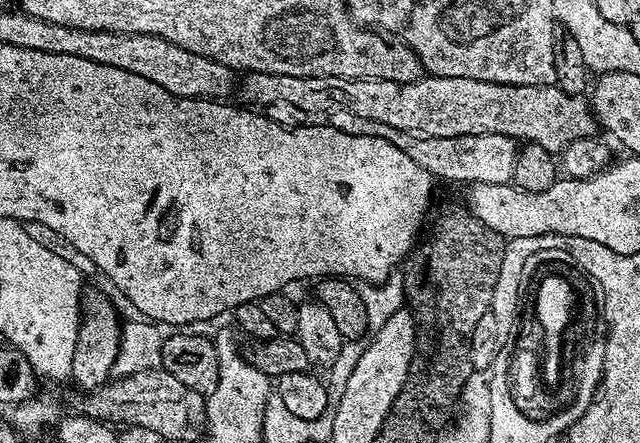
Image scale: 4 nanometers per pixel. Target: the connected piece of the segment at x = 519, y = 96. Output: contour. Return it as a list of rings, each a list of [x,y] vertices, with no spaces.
[[[247,72],[241,77],[240,92],[241,88],[243,98],[251,100],[246,101],[251,105],[265,106],[272,102],[289,102],[292,106],[304,110],[310,118],[322,118],[336,110],[348,110],[352,114],[360,114],[360,118],[384,122],[384,126],[410,132],[413,136],[456,138],[472,134],[504,134],[512,140],[544,146],[544,150],[552,154],[561,153],[573,140],[594,136],[596,132],[596,117],[591,101],[585,95],[569,96],[567,92],[549,84],[497,84],[480,82],[476,78],[444,78],[429,74],[423,75],[422,79],[416,82],[401,84],[387,80],[357,80],[343,76],[312,78],[271,72]]]

